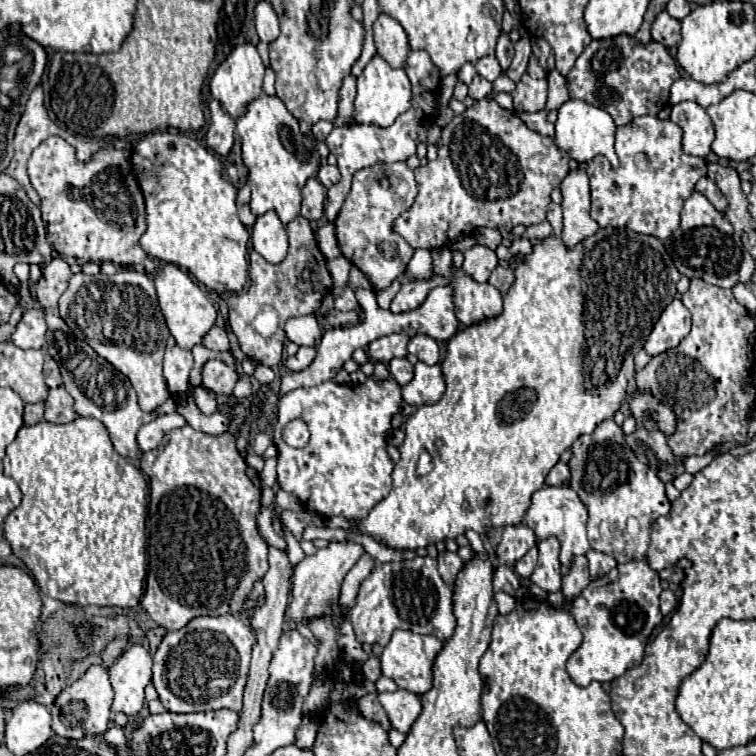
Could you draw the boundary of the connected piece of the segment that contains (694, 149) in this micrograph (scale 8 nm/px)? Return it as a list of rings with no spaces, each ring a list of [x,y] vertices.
[[[680,102],[672,106],[672,122],[684,130],[682,146],[686,154],[706,158],[714,142],[714,126],[710,116],[696,102]]]

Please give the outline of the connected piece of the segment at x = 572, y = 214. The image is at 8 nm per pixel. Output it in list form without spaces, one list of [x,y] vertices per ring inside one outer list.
[[[586,162],[570,170],[560,184],[562,190],[562,210],[564,210],[564,230],[562,240],[568,248],[582,242],[586,236],[598,232],[598,222],[590,218],[590,184],[586,174]]]

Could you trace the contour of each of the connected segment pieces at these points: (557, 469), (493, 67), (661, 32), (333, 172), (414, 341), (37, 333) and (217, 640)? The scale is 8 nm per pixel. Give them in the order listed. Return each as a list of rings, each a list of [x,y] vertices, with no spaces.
[[[558,462],[558,464],[550,470],[550,474],[546,476],[546,484],[554,484],[554,486],[558,486],[558,484],[568,484],[568,480],[570,480],[570,468],[568,468],[568,464],[564,464],[564,462]]]
[[[494,54],[480,58],[480,60],[476,62],[476,70],[478,70],[478,74],[480,74],[482,78],[486,78],[486,80],[490,80],[490,82],[494,82],[494,80],[502,74],[502,68],[500,68],[500,64],[498,64],[498,60],[496,60]]]
[[[662,10],[652,24],[652,40],[674,48],[680,44],[680,22],[672,18],[666,10]]]
[[[326,164],[326,166],[322,166],[322,168],[318,170],[318,180],[320,180],[326,188],[330,188],[330,186],[334,186],[334,184],[340,180],[340,170],[338,170],[336,166]]]
[[[424,334],[410,338],[408,352],[426,364],[436,364],[440,360],[440,350],[438,350],[436,340],[430,336],[424,336]]]
[[[26,308],[22,320],[12,332],[12,342],[18,348],[42,348],[46,342],[46,320],[42,308]]]
[[[242,614],[198,616],[184,628],[166,632],[154,654],[152,668],[152,684],[160,702],[168,712],[178,714],[220,708],[240,712],[254,644],[256,636]]]

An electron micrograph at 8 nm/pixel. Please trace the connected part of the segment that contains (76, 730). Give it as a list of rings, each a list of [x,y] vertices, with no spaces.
[[[94,664],[78,678],[72,686],[64,688],[54,702],[52,710],[52,730],[62,738],[84,738],[86,734],[104,734],[110,722],[110,706],[114,700],[114,690],[108,680],[108,668]]]

